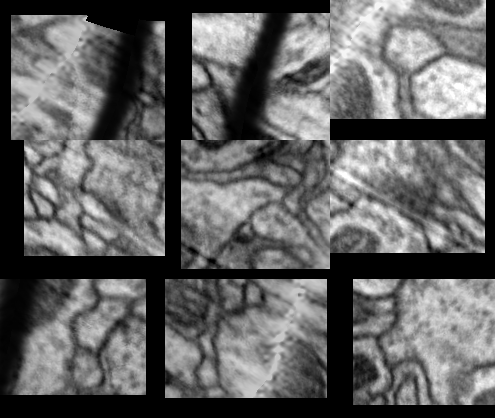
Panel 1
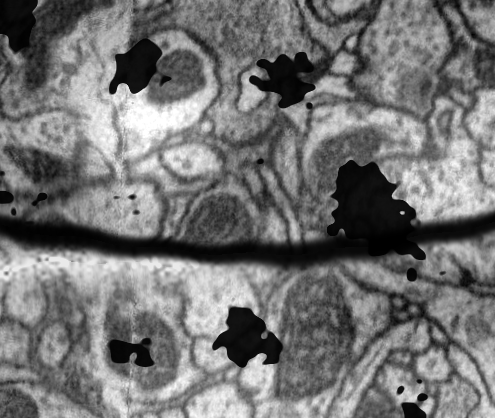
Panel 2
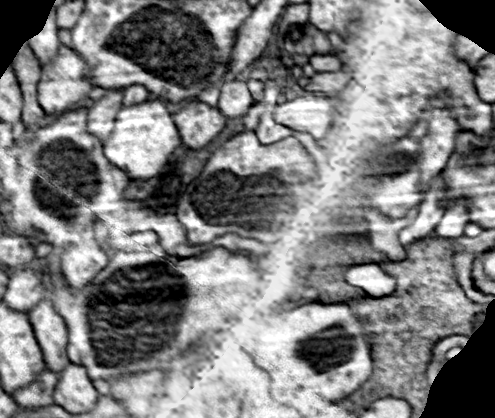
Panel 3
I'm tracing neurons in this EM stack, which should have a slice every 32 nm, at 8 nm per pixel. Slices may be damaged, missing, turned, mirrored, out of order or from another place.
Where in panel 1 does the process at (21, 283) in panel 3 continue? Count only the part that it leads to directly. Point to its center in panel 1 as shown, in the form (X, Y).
(87, 374)

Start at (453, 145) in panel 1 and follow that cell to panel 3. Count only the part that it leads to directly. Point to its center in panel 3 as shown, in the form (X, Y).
(393, 178)

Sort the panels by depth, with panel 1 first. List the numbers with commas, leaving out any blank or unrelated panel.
1, 2, 3

